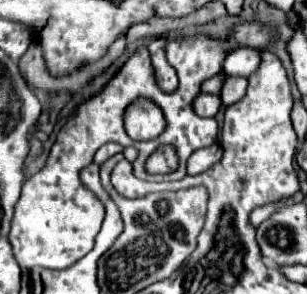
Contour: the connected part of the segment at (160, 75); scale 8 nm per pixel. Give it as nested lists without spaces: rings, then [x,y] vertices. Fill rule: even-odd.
[[[164,40],[150,42],[150,56],[152,56],[152,66],[154,66],[158,86],[164,92],[174,92],[178,88],[178,76],[176,76],[176,70],[166,60]]]

